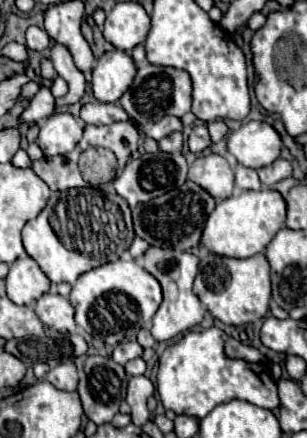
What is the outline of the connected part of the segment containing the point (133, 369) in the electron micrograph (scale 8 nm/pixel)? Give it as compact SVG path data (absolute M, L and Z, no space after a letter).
M134 358L134 360L126 362L124 368L126 368L126 374L128 376L138 376L138 374L144 374L146 372L146 362L142 358Z

